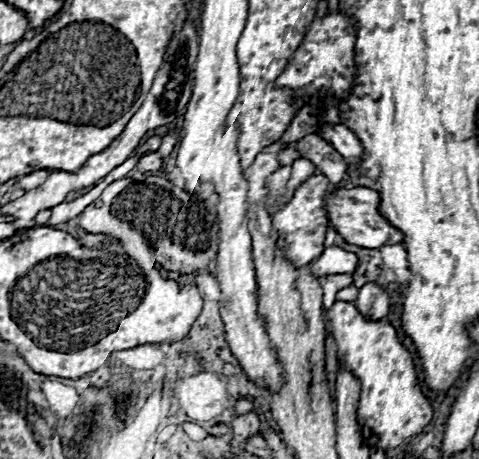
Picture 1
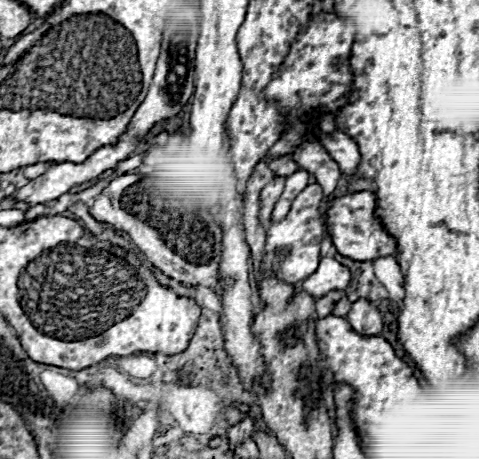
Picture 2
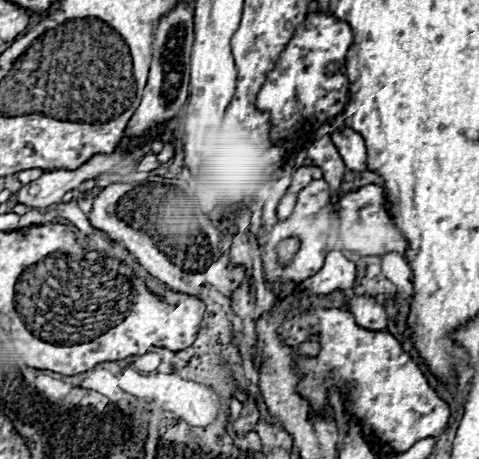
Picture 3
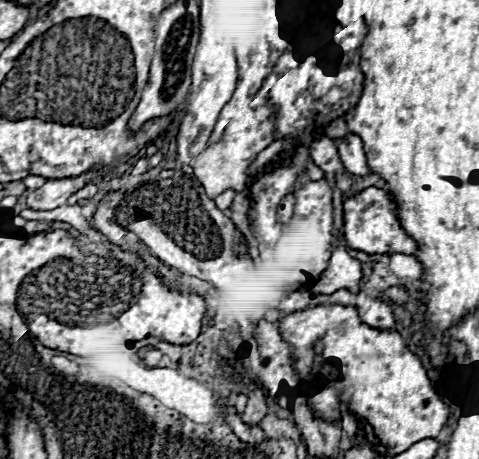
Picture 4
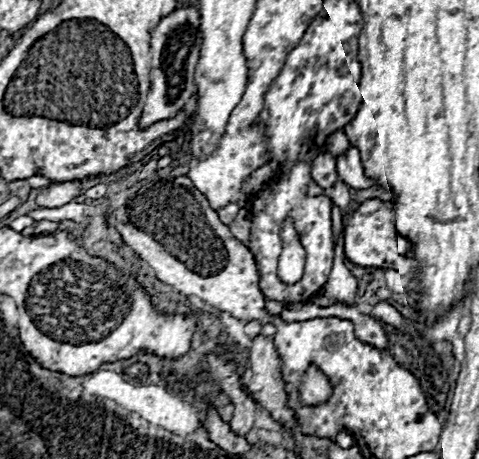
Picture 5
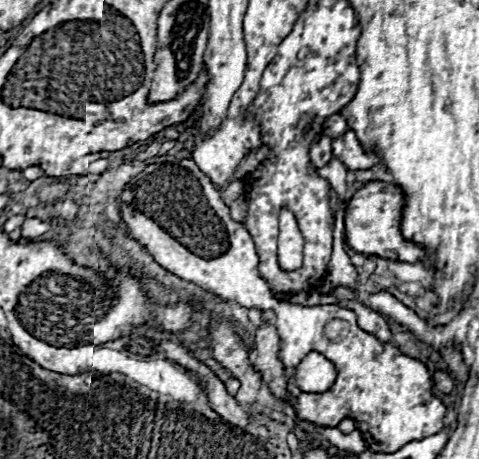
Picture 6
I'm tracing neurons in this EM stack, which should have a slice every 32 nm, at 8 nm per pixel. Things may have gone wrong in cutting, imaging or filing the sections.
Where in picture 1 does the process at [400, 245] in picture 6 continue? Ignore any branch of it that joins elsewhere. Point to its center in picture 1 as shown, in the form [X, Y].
[353, 212]

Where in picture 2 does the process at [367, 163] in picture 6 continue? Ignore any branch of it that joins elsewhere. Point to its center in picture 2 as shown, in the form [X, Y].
[345, 152]

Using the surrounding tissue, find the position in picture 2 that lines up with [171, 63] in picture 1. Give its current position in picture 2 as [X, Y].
[171, 52]

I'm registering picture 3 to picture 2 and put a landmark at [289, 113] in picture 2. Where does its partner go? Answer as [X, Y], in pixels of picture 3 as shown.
[284, 119]

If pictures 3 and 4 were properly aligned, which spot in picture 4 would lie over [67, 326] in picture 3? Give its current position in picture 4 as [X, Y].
[81, 309]

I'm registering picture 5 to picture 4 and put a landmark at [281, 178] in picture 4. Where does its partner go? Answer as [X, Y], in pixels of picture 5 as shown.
[280, 196]

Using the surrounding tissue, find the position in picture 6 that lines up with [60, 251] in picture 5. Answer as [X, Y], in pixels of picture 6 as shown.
[46, 258]

